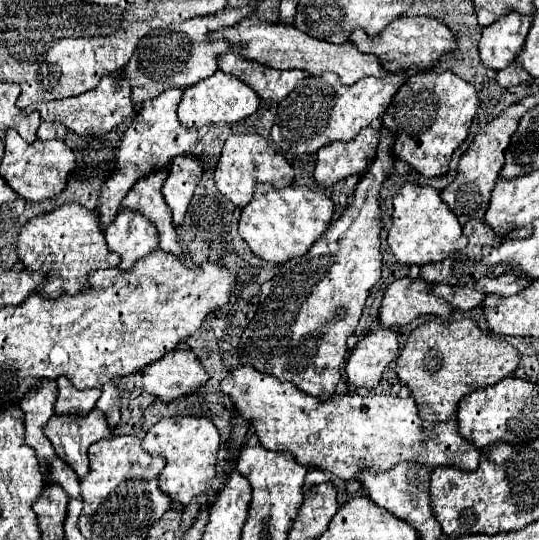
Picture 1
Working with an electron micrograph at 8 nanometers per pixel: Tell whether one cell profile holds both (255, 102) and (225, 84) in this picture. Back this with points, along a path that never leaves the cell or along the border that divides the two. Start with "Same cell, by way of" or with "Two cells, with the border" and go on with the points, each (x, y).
Same cell, by way of (252, 96)

